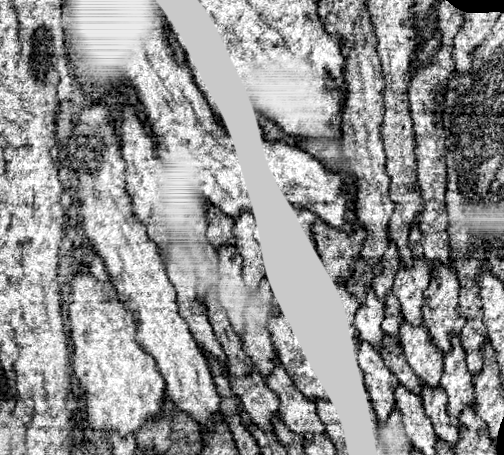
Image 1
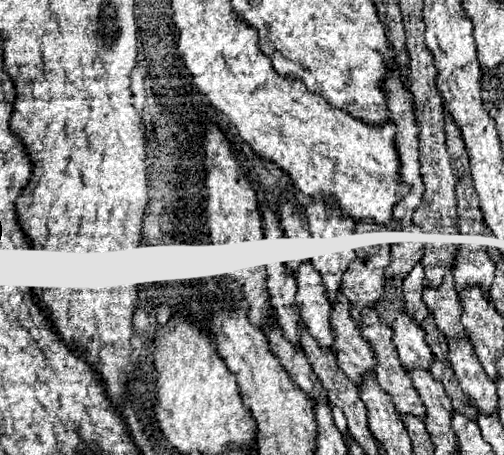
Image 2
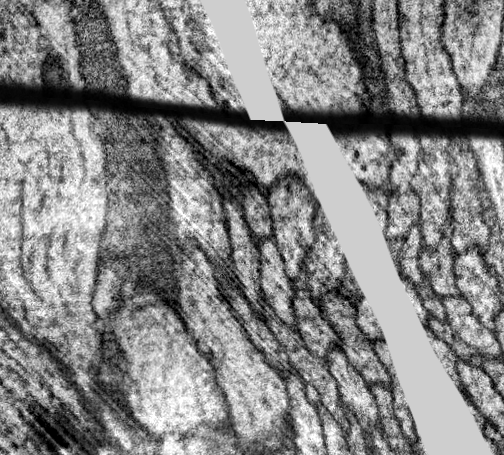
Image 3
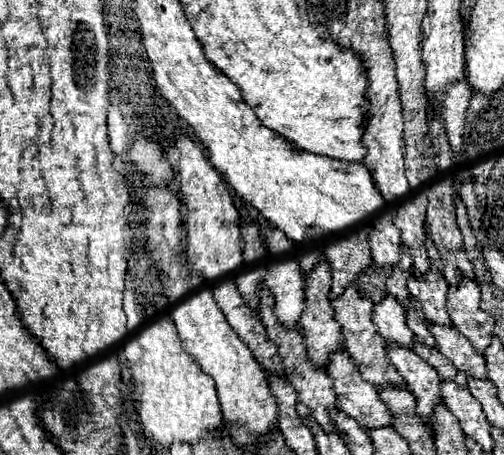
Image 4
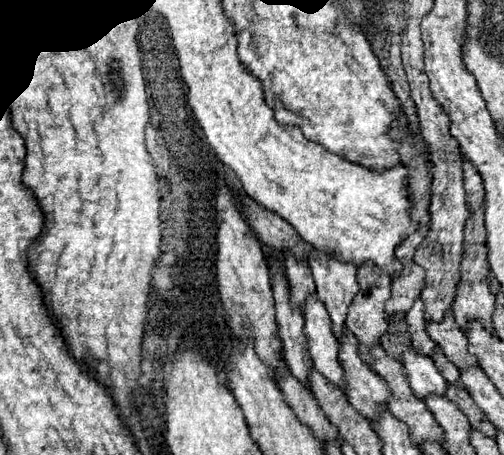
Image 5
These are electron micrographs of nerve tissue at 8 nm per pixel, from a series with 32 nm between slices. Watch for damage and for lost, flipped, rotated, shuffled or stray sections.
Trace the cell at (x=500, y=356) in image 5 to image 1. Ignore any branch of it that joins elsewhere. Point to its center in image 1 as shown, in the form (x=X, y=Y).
(x=442, y=293)

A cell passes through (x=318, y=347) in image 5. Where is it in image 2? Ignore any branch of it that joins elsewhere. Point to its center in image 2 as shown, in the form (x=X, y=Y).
(x=316, y=309)

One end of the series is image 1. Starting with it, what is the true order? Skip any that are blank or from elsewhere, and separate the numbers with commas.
1, 4, 3, 2, 5

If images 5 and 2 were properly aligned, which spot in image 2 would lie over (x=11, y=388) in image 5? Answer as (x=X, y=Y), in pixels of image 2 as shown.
(x=0, y=365)

